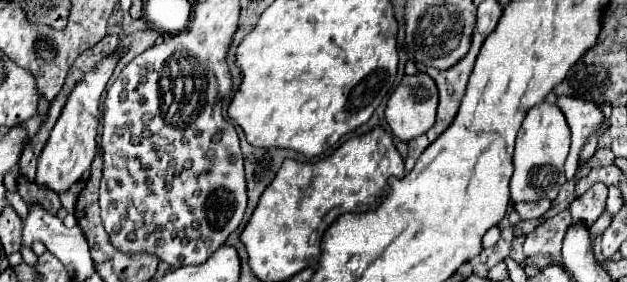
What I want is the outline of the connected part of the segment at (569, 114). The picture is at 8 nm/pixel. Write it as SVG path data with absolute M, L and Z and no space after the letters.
M558 96L556 104L560 106L560 110L566 116L566 122L572 130L572 146L570 146L570 154L568 154L566 166L564 166L566 180L572 180L574 174L576 174L580 148L584 146L586 138L602 126L604 116L602 116L600 108L596 108L594 102L588 102L588 100L582 100L582 98Z

